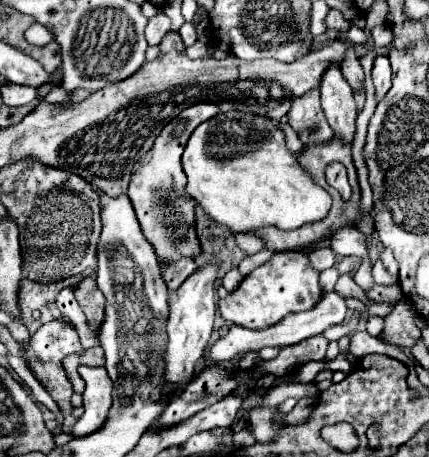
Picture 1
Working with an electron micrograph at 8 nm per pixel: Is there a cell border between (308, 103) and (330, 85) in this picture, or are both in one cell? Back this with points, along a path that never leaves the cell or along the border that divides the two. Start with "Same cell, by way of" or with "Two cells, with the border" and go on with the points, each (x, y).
Two cells, with the border (318, 89), (320, 90), (320, 103), (323, 107), (324, 115), (327, 117), (327, 122), (329, 123), (329, 126), (331, 126), (334, 135)

